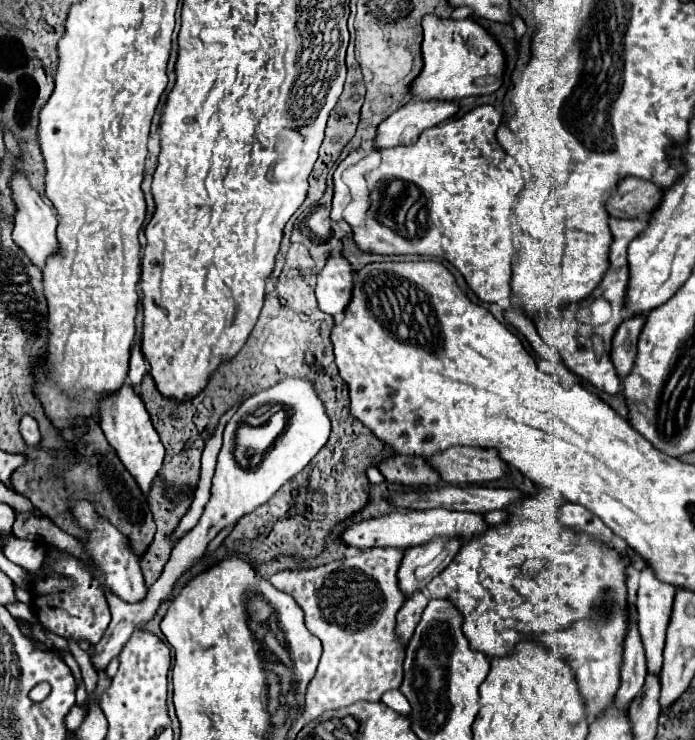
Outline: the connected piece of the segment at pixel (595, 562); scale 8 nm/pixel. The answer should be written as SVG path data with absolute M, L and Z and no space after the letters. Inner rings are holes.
M540 487L538 493L528 495L528 501L520 501L520 505L512 505L512 509L506 509L510 513L510 519L502 525L494 525L488 529L488 533L484 533L484 537L474 537L472 541L464 543L462 549L458 551L458 555L452 559L452 563L448 565L448 569L444 569L444 573L438 573L438 577L434 577L428 583L428 591L432 597L448 597L450 601L456 603L456 607L464 613L464 635L468 637L468 641L472 641L474 649L480 649L482 653L490 655L490 657L502 657L502 655L510 655L514 651L514 645L522 639L528 637L542 637L542 641L546 641L546 645L564 661L568 661L568 665L574 669L578 685L580 685L580 693L584 693L584 697L588 699L588 721L594 721L594 717L604 711L610 701L614 699L614 693L620 685L618 677L620 677L620 649L622 649L622 641L624 641L624 633L628 627L628 617L624 617L624 609L626 609L626 565L622 563L622 555L624 555L624 547L612 543L612 549L606 547L604 543L592 539L592 537L584 537L582 533L572 533L570 529L562 527L556 523L556 509L560 505L564 505L568 499L558 493L552 491L548 487ZM510 629L524 633L524 635L510 635Z

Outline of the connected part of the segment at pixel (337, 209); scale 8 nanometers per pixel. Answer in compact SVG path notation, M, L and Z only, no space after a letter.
M348 161L340 163L338 169L336 169L336 173L334 173L334 201L332 201L332 213L330 213L330 217L332 217L334 221L342 221L342 209L344 209L344 207L348 205L348 201L350 201L348 187L346 187L346 183L342 181L342 171L348 167L346 163L348 163Z

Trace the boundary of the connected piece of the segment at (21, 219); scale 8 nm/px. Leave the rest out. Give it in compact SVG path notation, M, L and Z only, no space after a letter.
M16 173L10 181L10 187L14 191L14 201L16 201L16 217L14 217L14 233L12 239L14 243L26 253L26 257L36 265L36 267L44 267L46 259L50 255L60 253L60 243L56 239L56 227L58 227L58 219L54 213L54 207L44 203L44 199L28 185L28 179L22 173Z

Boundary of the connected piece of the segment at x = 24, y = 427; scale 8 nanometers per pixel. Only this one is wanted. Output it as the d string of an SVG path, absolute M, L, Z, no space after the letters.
M25 415L19 425L19 431L23 440L30 446L37 445L41 440L38 423L30 415Z

